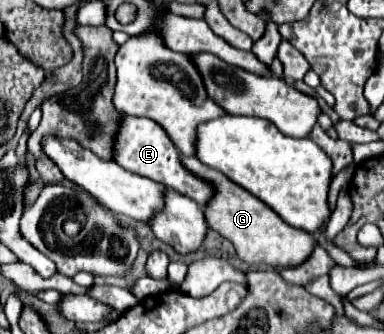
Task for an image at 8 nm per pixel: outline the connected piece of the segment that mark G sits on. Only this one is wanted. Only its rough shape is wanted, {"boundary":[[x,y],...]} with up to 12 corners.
{"boundary":[[180,157],[212,183],[206,223],[242,261],[294,267],[310,233],[290,227],[196,157]]}

